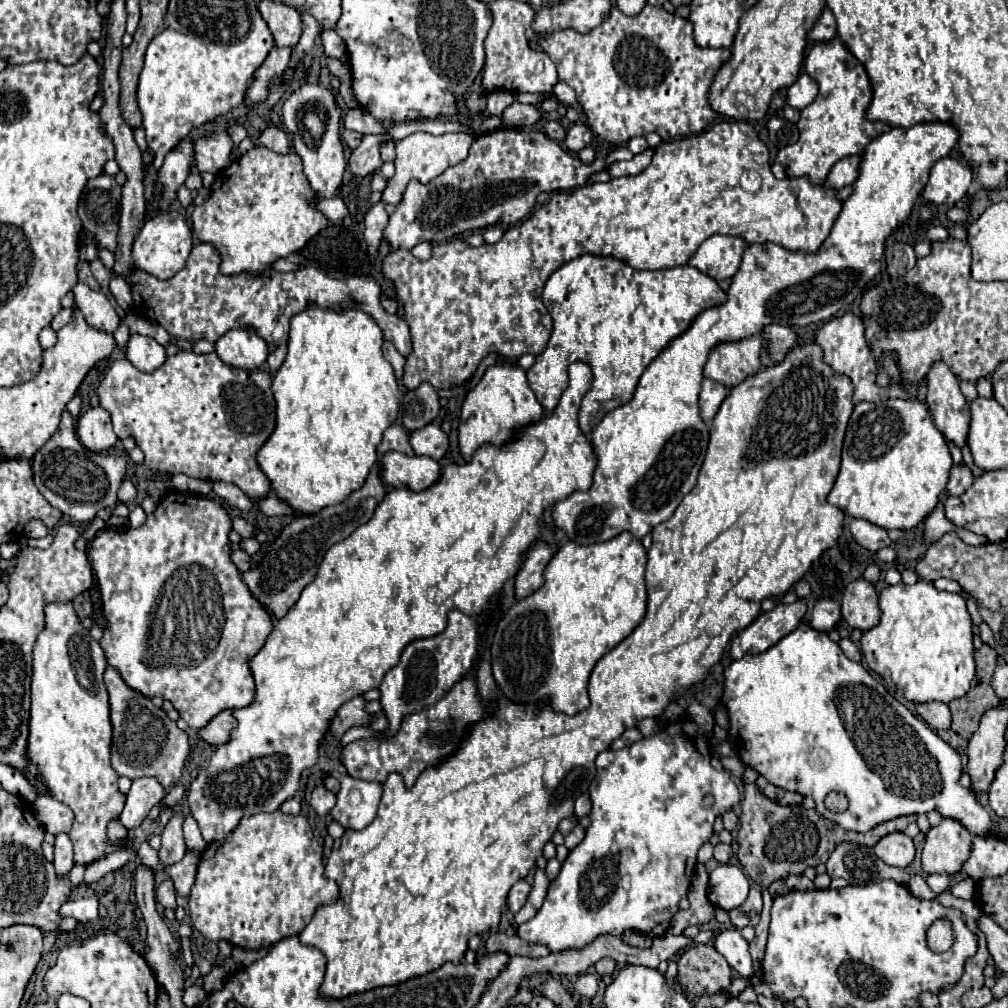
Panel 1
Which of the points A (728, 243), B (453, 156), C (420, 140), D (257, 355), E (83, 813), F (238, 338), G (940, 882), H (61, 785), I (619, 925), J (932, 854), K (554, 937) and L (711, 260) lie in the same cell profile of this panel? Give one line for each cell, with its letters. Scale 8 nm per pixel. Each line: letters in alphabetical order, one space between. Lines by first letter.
A L
B C
D F
E H
G
I K
J

